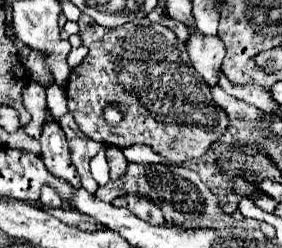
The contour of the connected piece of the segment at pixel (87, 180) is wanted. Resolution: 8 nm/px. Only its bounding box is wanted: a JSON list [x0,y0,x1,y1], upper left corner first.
[59,112,103,194]

